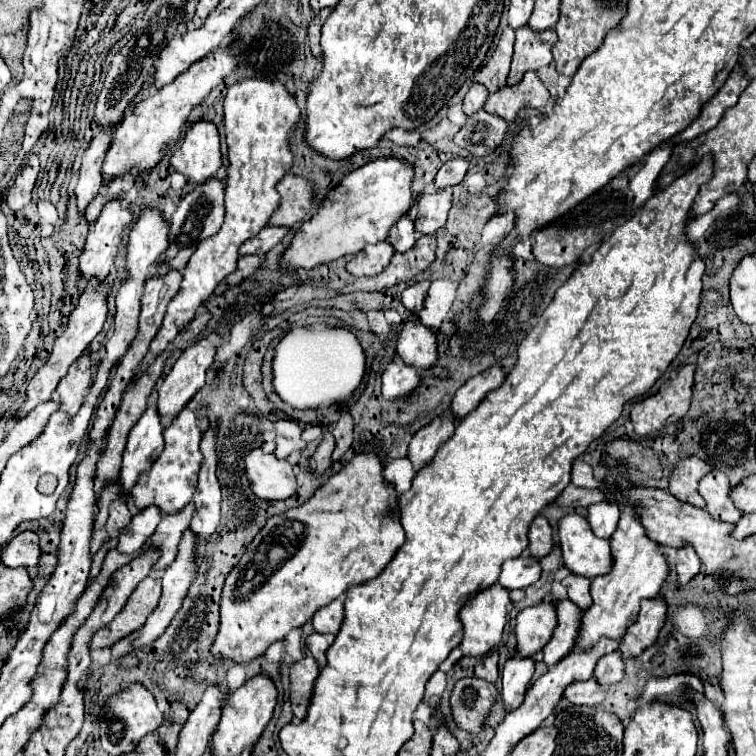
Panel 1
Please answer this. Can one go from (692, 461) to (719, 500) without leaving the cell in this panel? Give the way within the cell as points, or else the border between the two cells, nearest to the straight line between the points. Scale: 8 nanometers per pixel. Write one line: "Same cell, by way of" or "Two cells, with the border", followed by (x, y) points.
Two cells, with the border (706, 509), (705, 499), (699, 494), (698, 487), (701, 478), (703, 478), (703, 476), (706, 476), (710, 471), (713, 471), (714, 469)

